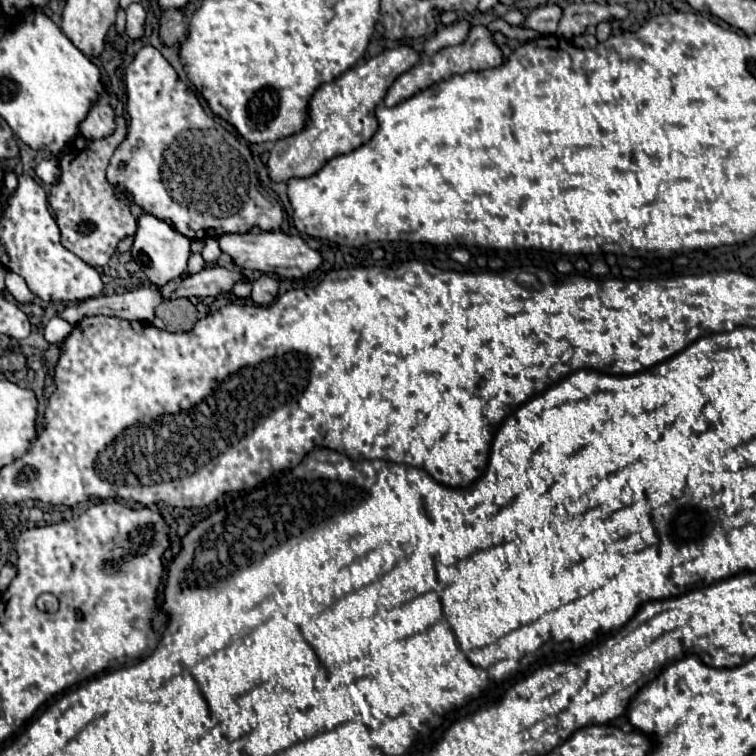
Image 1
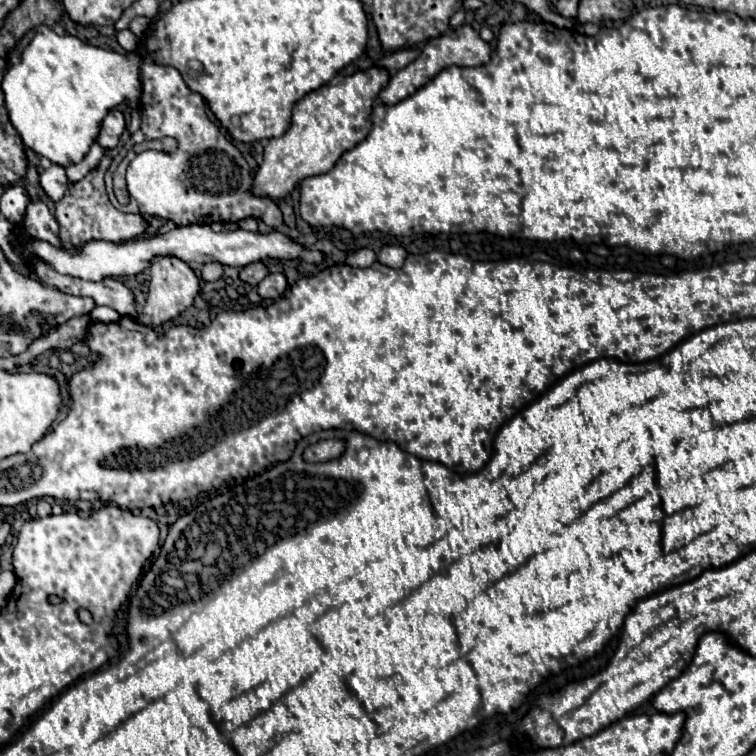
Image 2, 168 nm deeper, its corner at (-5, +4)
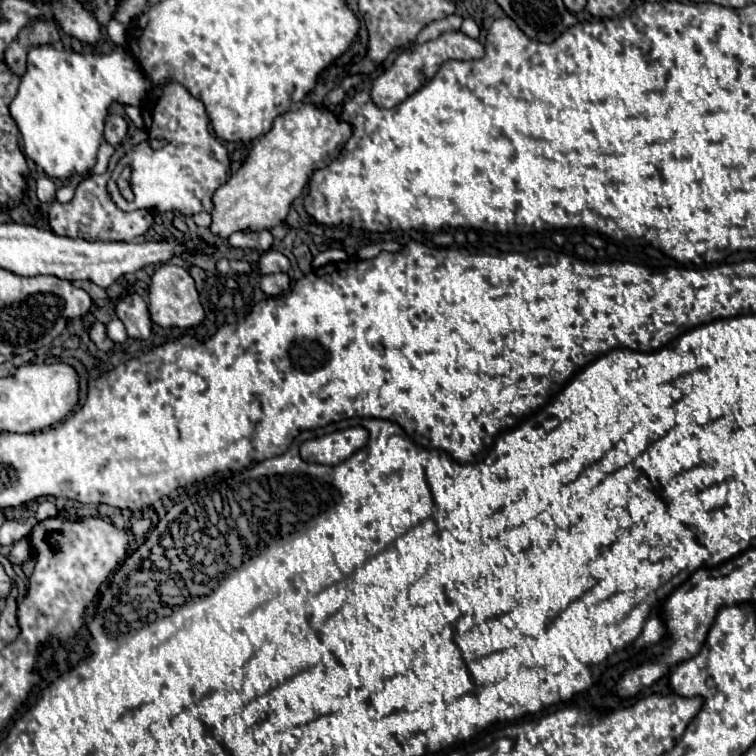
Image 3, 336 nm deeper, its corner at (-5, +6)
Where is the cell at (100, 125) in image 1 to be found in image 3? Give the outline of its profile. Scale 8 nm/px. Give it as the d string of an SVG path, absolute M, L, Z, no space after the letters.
M110 114L106 118L106 128L104 128L104 140L112 146L118 146L124 138L126 138L126 132L128 132L128 124L122 116L116 116L116 114Z

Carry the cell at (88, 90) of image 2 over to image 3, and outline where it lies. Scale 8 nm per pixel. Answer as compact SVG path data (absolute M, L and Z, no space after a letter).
M40 44L28 52L28 68L20 78L10 114L24 138L26 156L48 176L66 180L72 174L86 176L94 166L110 104L136 102L140 106L150 86L150 80L144 80L142 70L122 46L110 54L80 54L58 50L52 44Z

